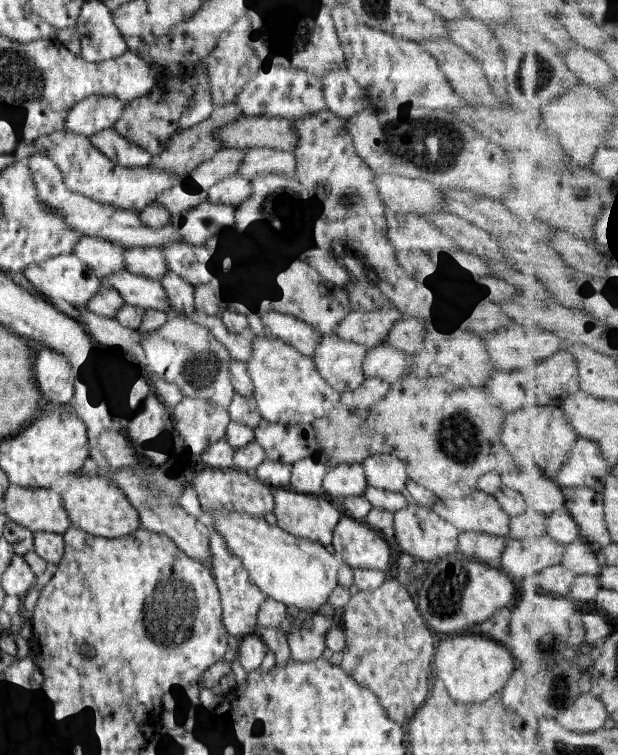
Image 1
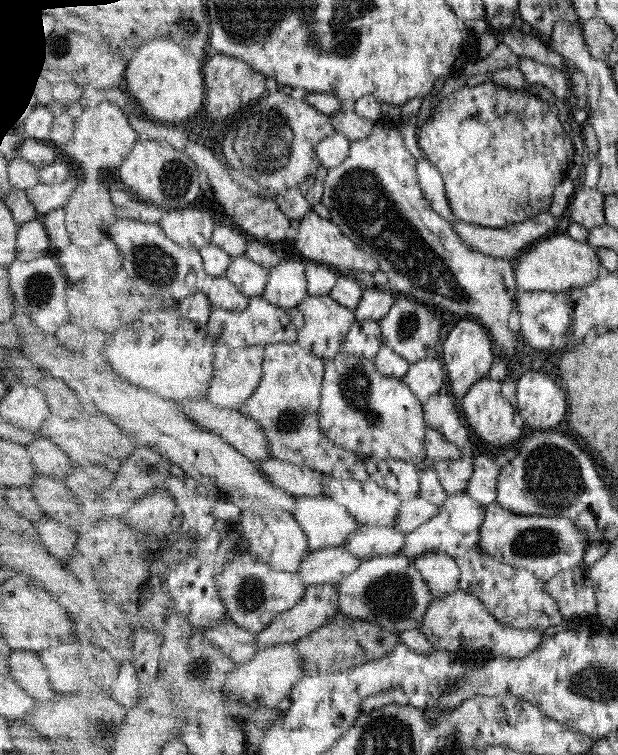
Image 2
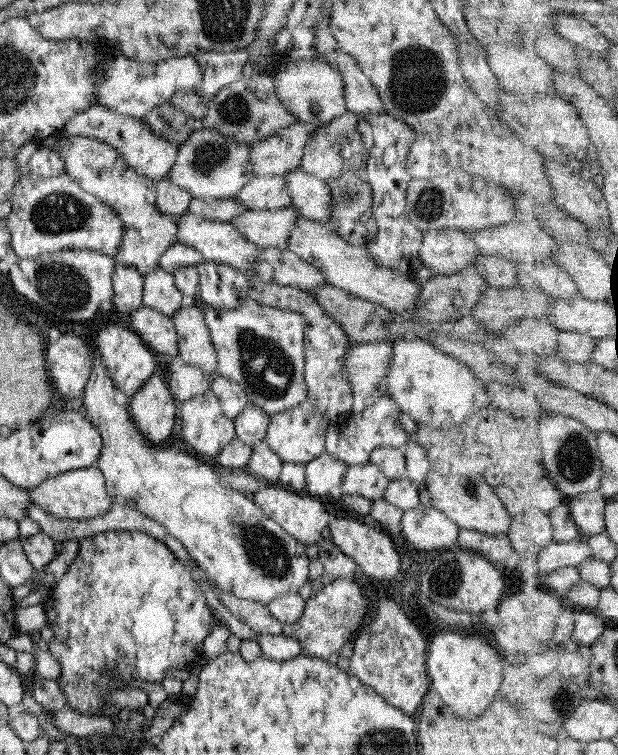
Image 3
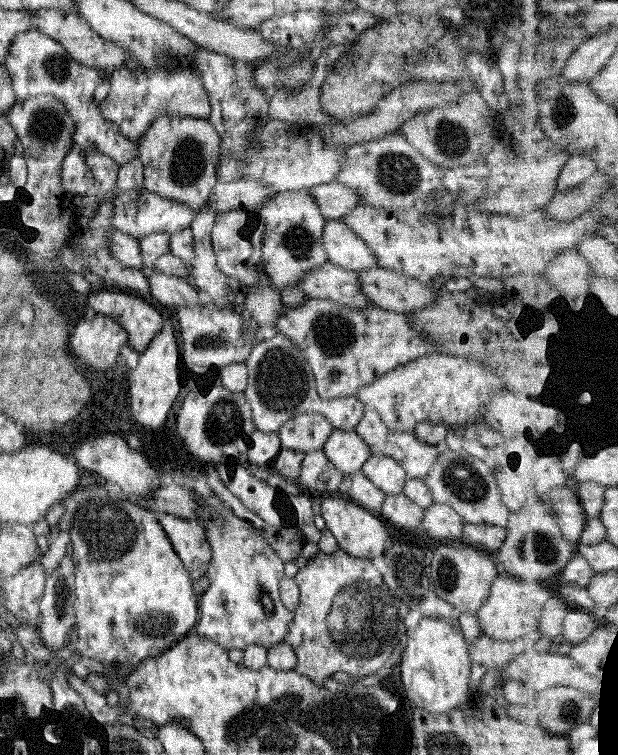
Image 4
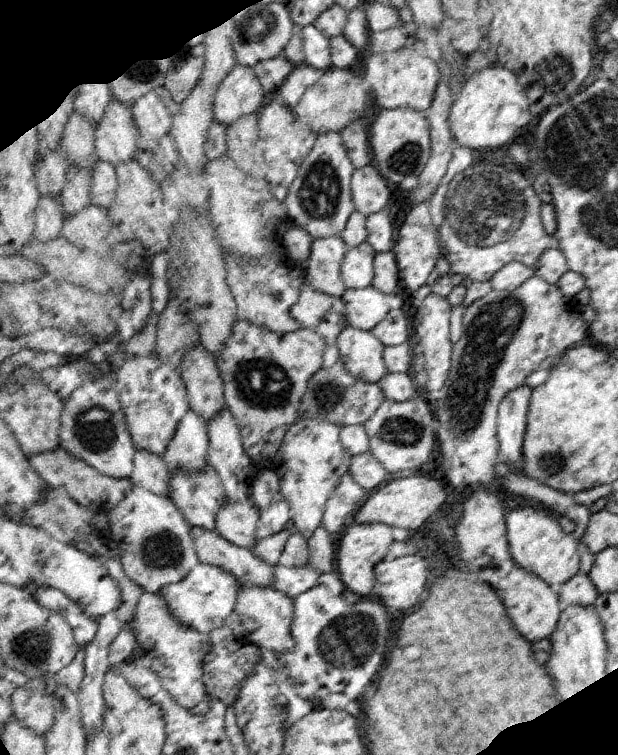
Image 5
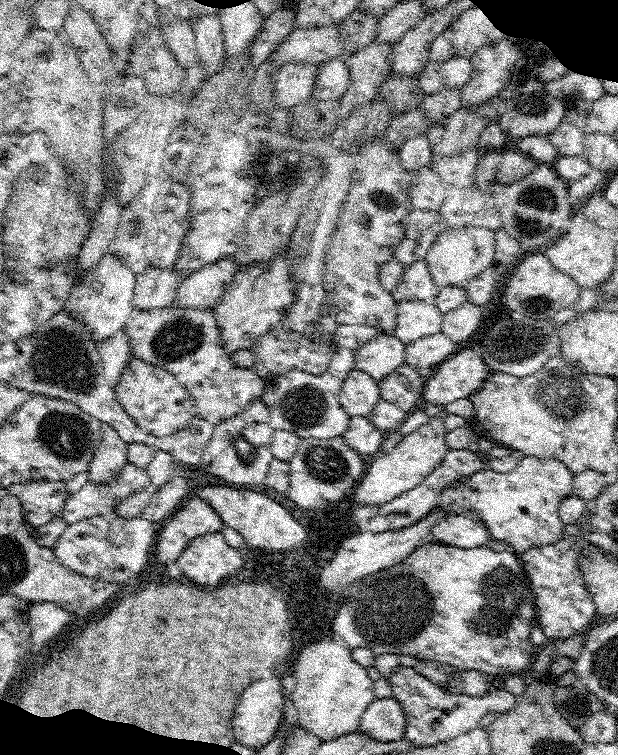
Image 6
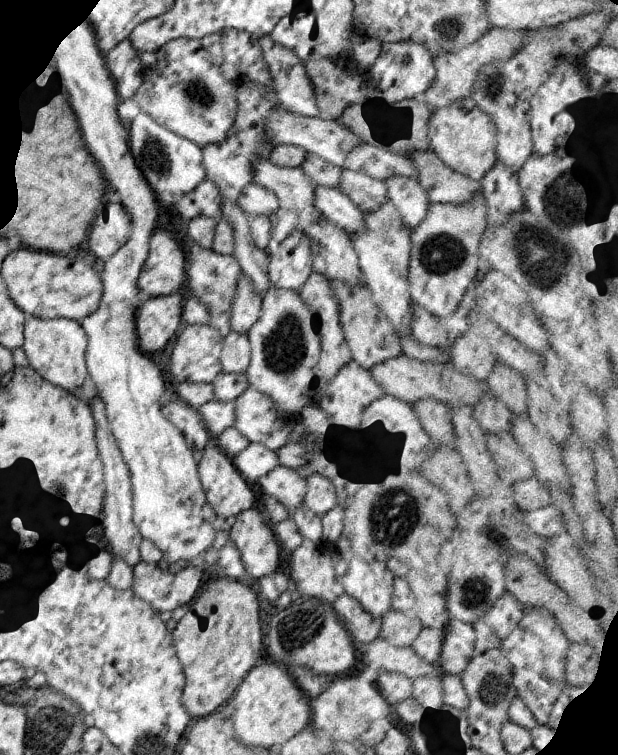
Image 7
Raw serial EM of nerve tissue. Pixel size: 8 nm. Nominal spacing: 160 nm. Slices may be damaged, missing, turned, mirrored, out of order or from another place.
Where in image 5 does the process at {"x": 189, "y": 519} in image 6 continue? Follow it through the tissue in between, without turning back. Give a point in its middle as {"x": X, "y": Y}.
{"x": 362, "y": 546}

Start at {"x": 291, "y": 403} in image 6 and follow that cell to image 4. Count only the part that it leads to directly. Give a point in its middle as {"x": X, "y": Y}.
{"x": 281, "y": 385}

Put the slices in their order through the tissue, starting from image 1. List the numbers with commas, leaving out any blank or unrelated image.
1, 7, 3, 2, 5, 4, 6

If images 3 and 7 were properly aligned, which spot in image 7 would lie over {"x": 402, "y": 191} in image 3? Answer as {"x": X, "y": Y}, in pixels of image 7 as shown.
{"x": 493, "y": 279}

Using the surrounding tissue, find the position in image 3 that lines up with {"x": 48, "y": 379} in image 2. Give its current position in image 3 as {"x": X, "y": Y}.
{"x": 570, "y": 372}

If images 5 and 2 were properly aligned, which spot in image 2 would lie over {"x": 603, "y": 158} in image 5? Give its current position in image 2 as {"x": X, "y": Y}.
{"x": 280, "y": 12}

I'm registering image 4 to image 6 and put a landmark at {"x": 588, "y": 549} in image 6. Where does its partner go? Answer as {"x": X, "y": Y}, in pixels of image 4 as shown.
{"x": 222, "y": 693}

